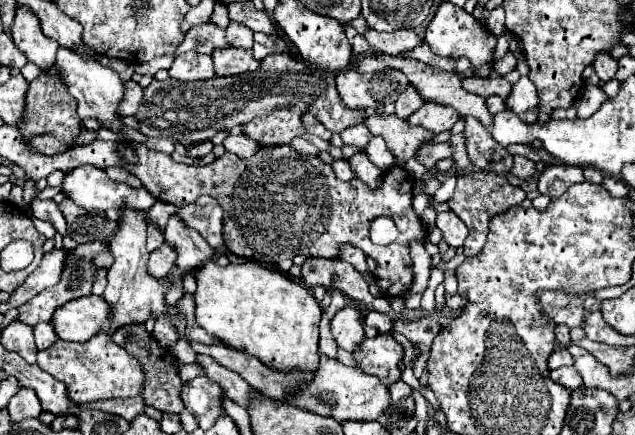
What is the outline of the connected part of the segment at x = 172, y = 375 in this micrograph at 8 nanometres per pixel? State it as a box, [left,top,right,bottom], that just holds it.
[111,327,185,413]

